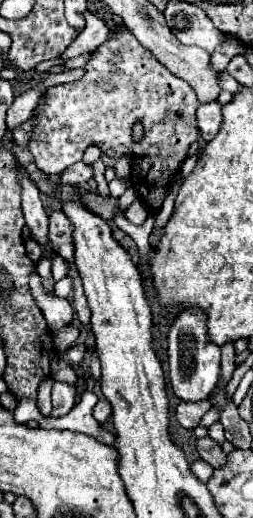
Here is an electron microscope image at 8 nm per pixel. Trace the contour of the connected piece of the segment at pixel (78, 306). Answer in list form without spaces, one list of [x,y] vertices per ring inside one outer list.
[[[71,267],[71,273],[69,273],[73,279],[75,279],[75,289],[73,289],[73,305],[75,305],[75,313],[79,317],[79,321],[83,325],[89,325],[89,309],[87,309],[87,299],[85,299],[85,293],[83,293],[83,285],[81,285],[81,279],[77,275],[77,269]]]

